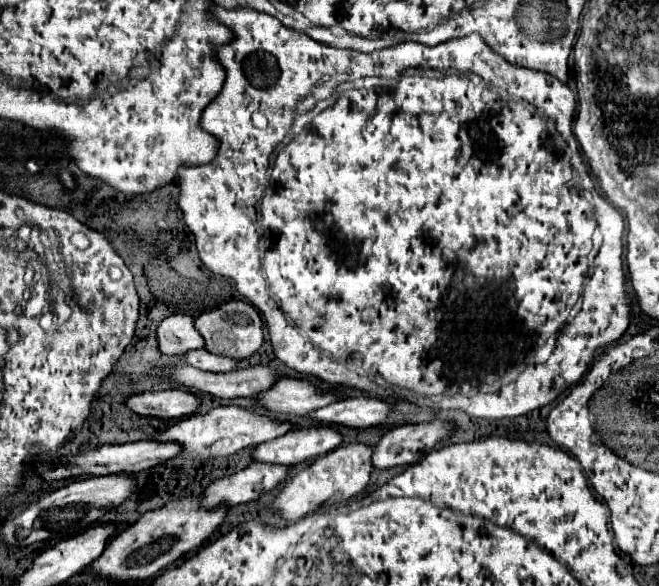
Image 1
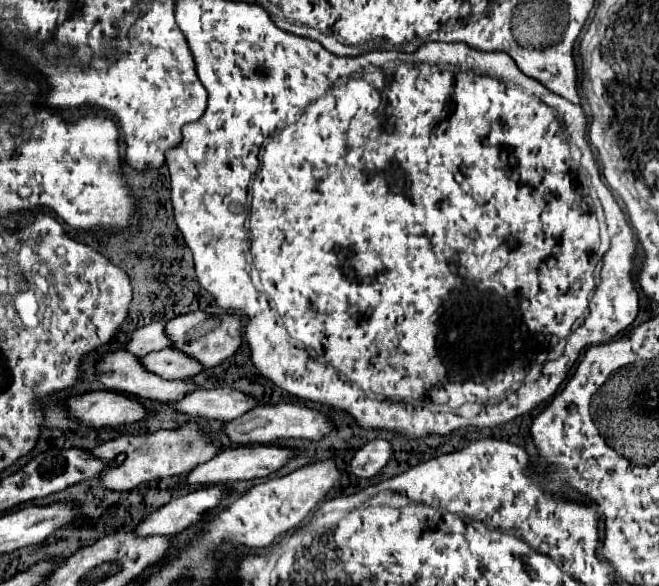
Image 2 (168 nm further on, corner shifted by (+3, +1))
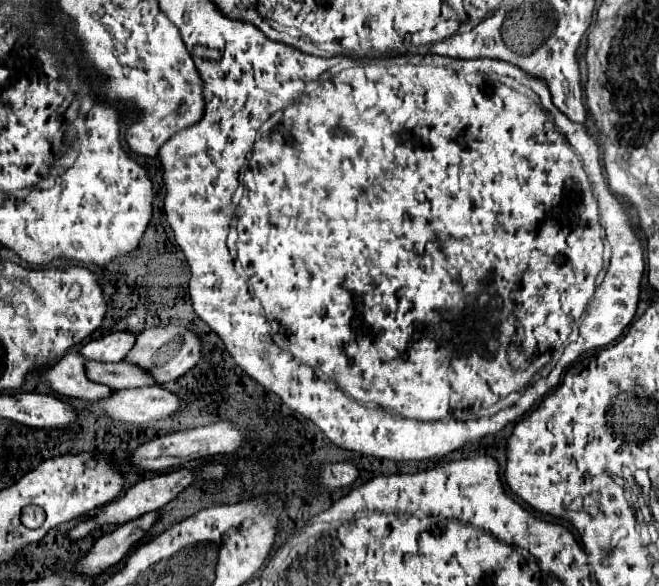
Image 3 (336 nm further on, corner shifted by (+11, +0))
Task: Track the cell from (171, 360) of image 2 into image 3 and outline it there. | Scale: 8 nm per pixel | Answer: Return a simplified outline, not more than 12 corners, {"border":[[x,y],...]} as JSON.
{"border":[[87,363],[91,381],[131,389],[157,385],[137,363]]}

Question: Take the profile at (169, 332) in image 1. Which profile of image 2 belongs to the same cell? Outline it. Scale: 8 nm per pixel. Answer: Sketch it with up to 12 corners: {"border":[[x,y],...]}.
{"border":[[165,322],[135,330],[123,348],[143,358],[171,346]]}

